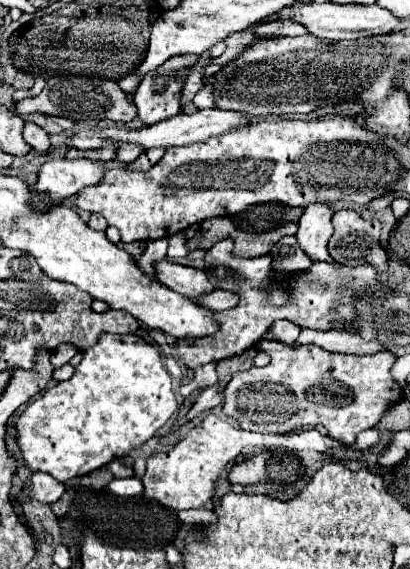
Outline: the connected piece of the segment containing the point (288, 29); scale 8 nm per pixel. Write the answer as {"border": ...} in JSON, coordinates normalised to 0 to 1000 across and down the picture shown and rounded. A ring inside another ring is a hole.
{"border":[[[685,39],[685,46],[651,53],[641,46],[632,46],[622,56],[632,60],[695,60],[695,63],[729,63],[729,60],[749,60],[749,49],[734,42],[715,42],[715,39]]]}

